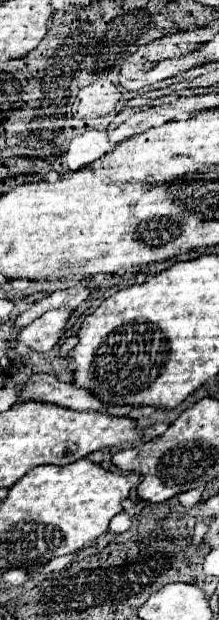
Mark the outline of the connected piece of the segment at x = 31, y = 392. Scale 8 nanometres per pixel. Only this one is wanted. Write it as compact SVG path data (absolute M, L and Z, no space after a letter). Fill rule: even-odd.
M34 375L24 387L18 401L44 401L76 411L98 411L108 407L90 393L90 389L60 381L56 375Z

